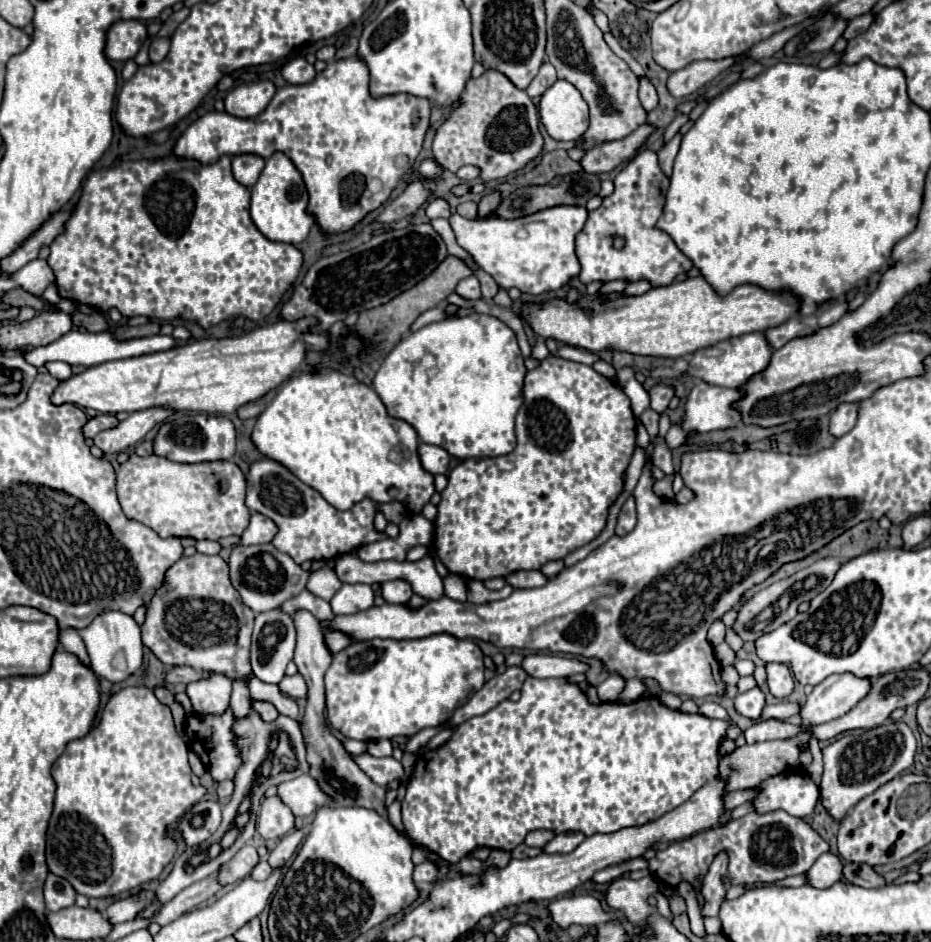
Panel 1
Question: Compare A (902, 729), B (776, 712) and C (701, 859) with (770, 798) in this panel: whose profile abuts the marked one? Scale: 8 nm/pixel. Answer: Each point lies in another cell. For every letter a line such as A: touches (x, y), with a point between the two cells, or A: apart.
A: touches (819, 792)
B: apart
C: touches (780, 809)

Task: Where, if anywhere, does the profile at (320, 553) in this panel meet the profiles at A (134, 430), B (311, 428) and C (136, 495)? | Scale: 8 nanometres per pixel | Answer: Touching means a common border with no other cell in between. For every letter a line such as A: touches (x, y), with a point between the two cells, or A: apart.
A: apart
B: touches (316, 489)
C: touches (245, 495)

